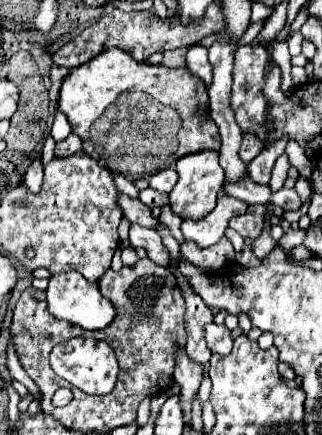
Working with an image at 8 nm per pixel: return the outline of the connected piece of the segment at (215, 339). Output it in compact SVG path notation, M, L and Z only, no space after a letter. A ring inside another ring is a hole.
M208 323L206 325L206 341L212 353L218 355L228 355L232 351L232 335L230 329L226 325L216 325L216 323Z

